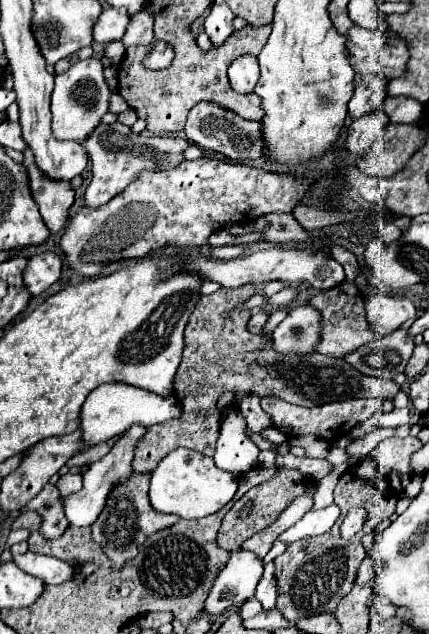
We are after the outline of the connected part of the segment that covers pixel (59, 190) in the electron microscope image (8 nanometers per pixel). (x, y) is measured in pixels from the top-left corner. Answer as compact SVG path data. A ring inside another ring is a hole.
M28 147L24 149L24 167L28 169L32 197L40 207L40 215L42 215L46 227L52 233L58 233L62 227L66 227L68 209L74 203L72 185L66 181L54 181L50 177L46 177L38 169L38 165L34 161L34 153L30 153Z

